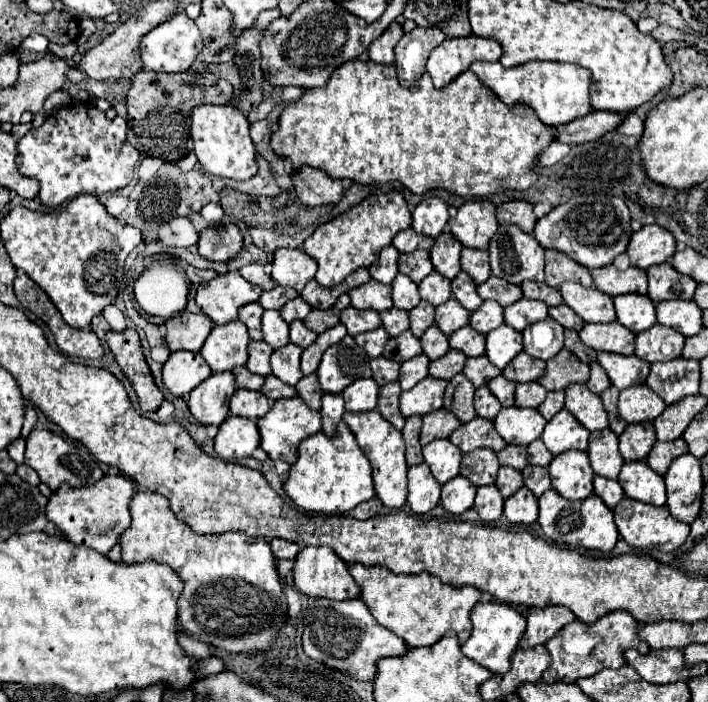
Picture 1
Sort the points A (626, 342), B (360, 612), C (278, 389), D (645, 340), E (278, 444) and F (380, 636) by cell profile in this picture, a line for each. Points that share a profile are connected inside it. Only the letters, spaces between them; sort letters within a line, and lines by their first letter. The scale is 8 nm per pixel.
A
B F
C
D
E

